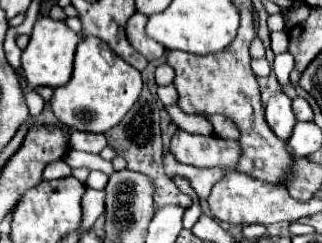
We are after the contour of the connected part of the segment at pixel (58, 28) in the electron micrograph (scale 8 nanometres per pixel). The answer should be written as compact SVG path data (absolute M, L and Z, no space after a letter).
M39 16L31 32L29 46L21 54L21 66L29 86L33 88L65 86L73 74L73 56L75 56L77 44L79 44L79 36L73 30L69 30L65 22L51 20L49 16Z

